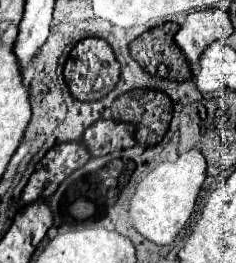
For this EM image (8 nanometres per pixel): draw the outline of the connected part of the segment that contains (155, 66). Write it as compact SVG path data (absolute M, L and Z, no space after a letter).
M166 22L150 28L130 44L132 58L154 76L176 82L190 80L192 78L190 62L174 42L176 32L178 32L176 22Z

